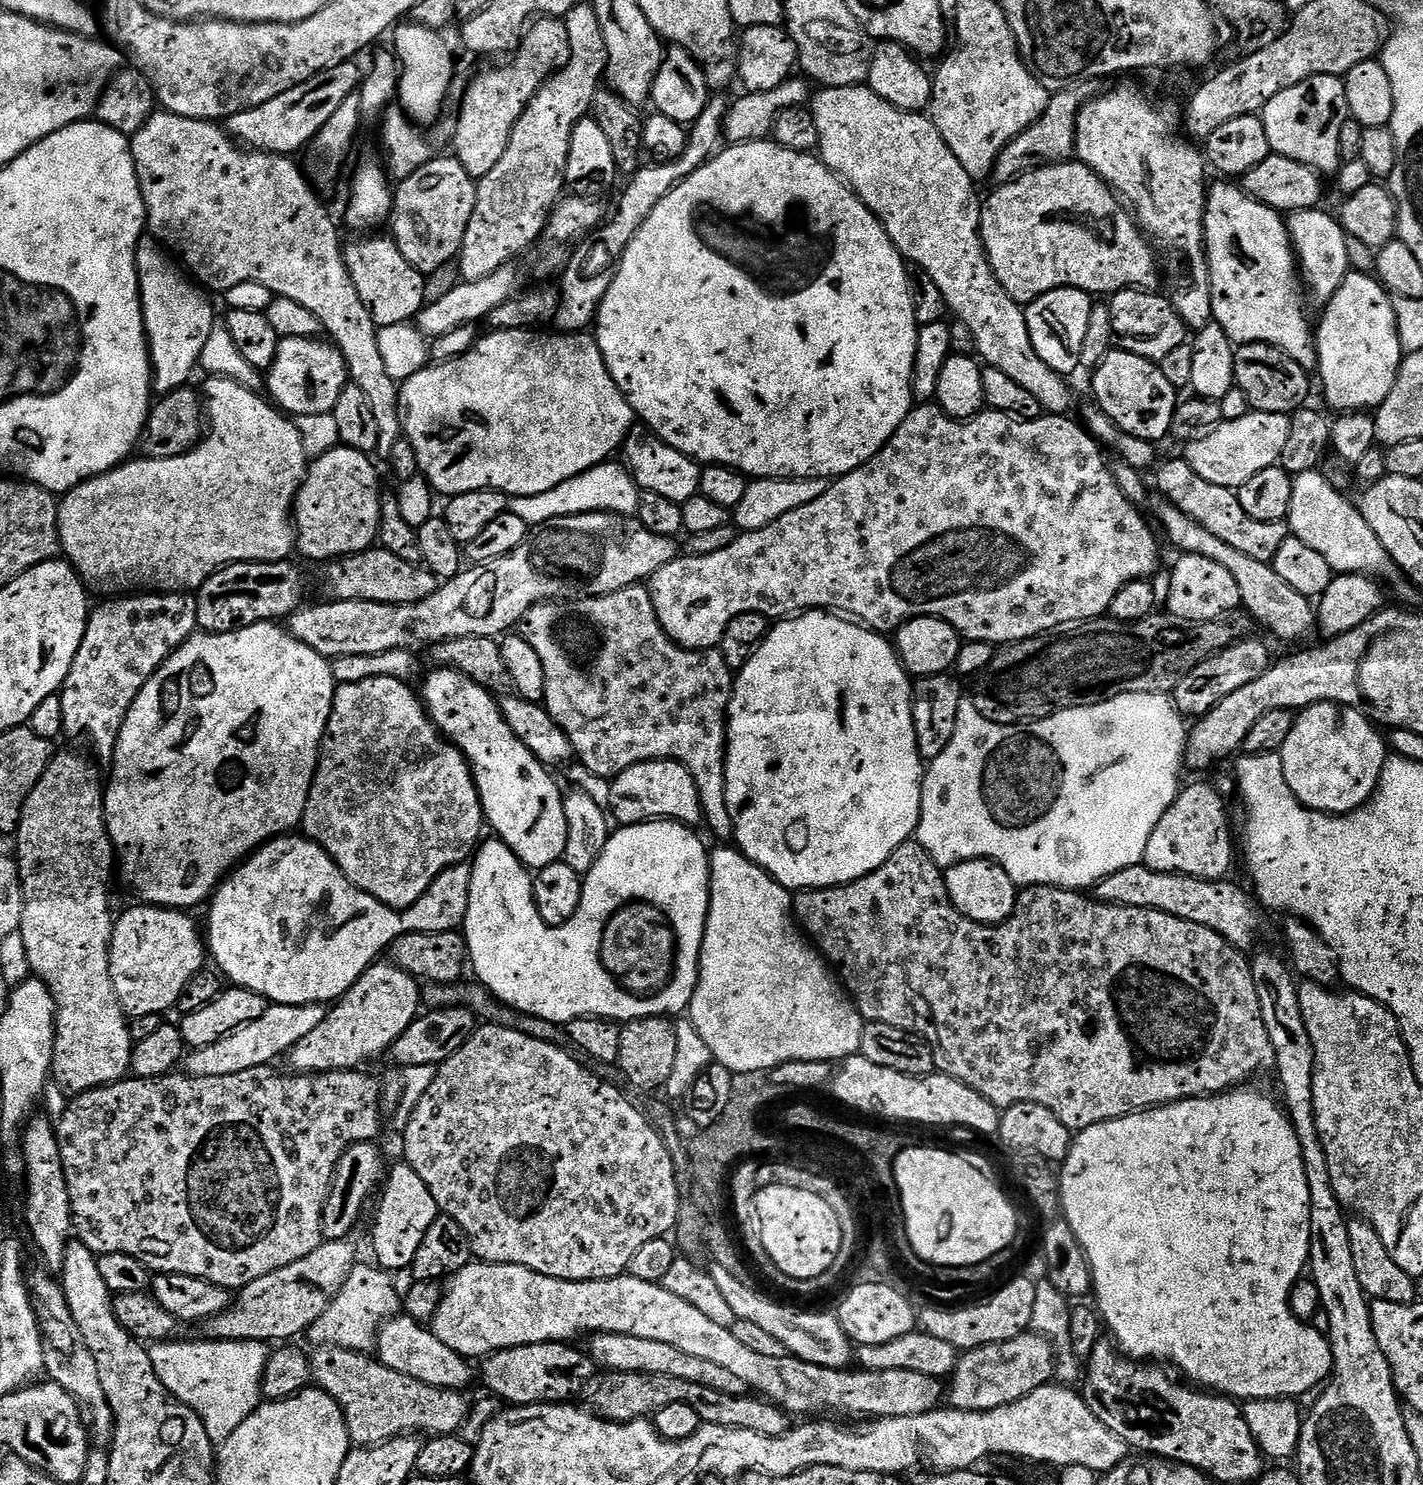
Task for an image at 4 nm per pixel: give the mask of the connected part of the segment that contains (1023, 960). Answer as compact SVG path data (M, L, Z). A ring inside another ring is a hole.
M909 842L898 846L898 850L894 850L894 854L881 868L874 870L869 876L863 876L861 880L855 880L849 884L840 884L836 888L797 891L794 896L794 916L799 927L810 937L811 943L815 945L820 955L834 969L835 975L842 981L843 987L856 1007L860 1009L860 1015L864 1017L865 1021L873 1024L885 1024L886 1026L898 1026L898 1030L906 1030L907 1032L916 1032L917 1030L924 1034L933 1032L936 1035L936 1040L934 1039L932 1044L932 1053L936 1059L937 1069L943 1075L953 1076L966 1086L978 1090L978 1094L982 1094L982 1098L986 1098L995 1108L1001 1110L1022 1102L1046 1106L1046 1110L1054 1110L1054 1114L1058 1114L1062 1126L1072 1129L1073 1133L1076 1134L1084 1132L1095 1124L1101 1124L1107 1120L1121 1120L1123 1116L1128 1116L1132 1112L1143 1112L1146 1108L1177 1104L1180 1100L1192 1100L1195 1096L1218 1096L1221 1092L1247 1085L1251 1081L1248 1079L1255 1072L1260 1072L1263 1068L1271 1069L1276 1062L1274 1046L1270 1046L1270 1034L1266 1034L1266 1022L1262 1022L1262 1006L1258 1006L1258 990L1254 986L1254 974L1249 957L1241 949L1232 947L1230 942L1226 942L1224 936L1218 935L1214 930L1210 930L1206 926L1198 926L1198 922L1186 922L1182 918L1159 912L1153 908L1127 908L1121 904L1101 904L1099 900L1080 890L1051 888L1045 884L1040 884L1036 888L1025 888L1017 895L1016 905L1009 920L1004 920L995 926L979 924L963 916L950 902L948 891L944 885L944 872L940 865L935 864L928 857L926 850L919 842Z

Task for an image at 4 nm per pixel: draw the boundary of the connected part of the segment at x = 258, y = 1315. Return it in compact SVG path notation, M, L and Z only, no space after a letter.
M355 1239L324 1240L306 1258L274 1270L263 1278L239 1289L232 1304L222 1314L214 1314L206 1321L209 1340L262 1340L273 1342L292 1342L295 1336L303 1337L322 1314L334 1302L342 1290L346 1278L350 1278L353 1268L357 1267Z

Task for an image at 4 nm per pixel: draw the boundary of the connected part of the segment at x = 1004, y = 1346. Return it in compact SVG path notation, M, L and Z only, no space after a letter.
M1031 1330L1021 1334L1018 1338L1007 1340L1001 1344L987 1344L975 1350L968 1350L959 1357L956 1368L950 1377L950 1383L946 1388L946 1400L951 1407L966 1412L989 1412L998 1410L1002 1406L1010 1406L1026 1394L1034 1394L1043 1384L1049 1383L1056 1374L1056 1351L1052 1349L1051 1342L1044 1336Z

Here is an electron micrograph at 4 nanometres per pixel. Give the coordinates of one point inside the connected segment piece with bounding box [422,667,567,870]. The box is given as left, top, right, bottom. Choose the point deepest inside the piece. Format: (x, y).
(522, 803)

